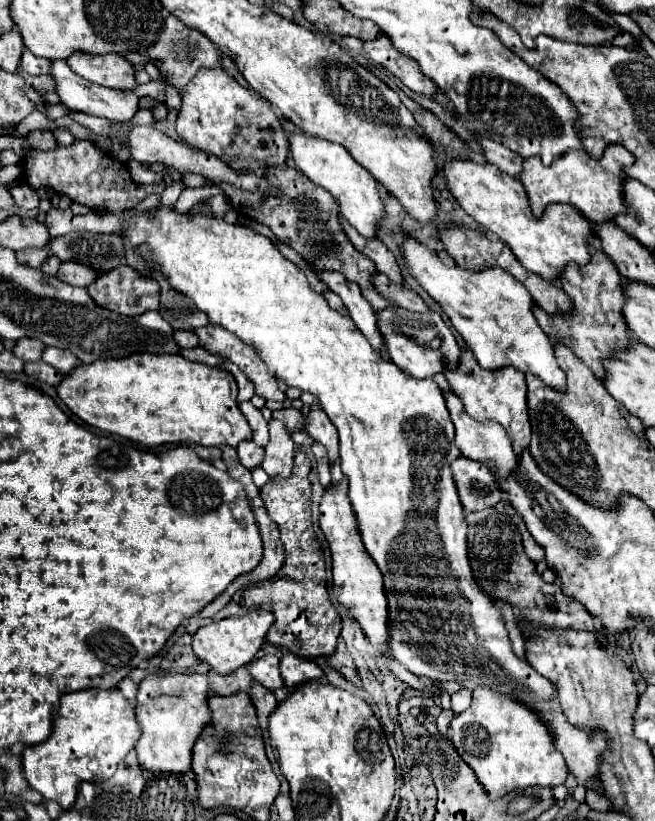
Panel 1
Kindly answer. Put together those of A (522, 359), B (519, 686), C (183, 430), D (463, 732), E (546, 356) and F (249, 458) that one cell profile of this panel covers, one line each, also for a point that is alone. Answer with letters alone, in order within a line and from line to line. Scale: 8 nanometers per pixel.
A E
B
C
D
F

